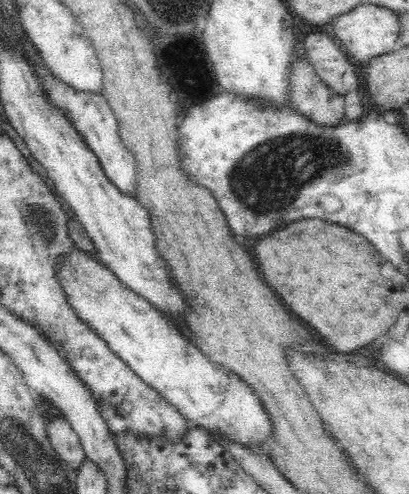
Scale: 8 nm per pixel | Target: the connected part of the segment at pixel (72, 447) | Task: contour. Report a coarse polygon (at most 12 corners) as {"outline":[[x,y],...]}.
{"outline":[[66,418],[45,419],[52,447],[77,471],[87,458]]}

